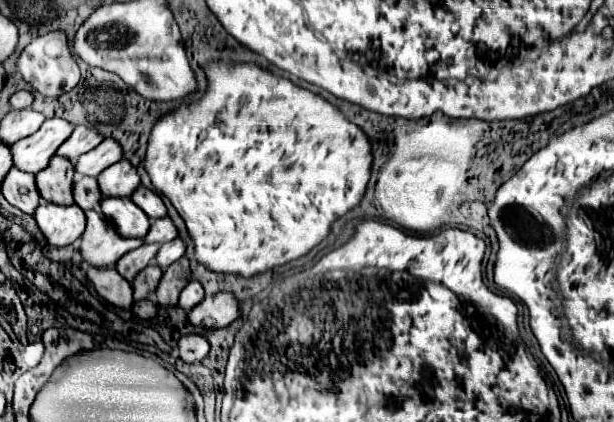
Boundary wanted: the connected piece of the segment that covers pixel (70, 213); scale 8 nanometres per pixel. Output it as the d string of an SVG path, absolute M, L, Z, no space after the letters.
M41 203L35 211L37 225L51 245L71 245L85 231L85 213L75 203L61 207L55 203Z

